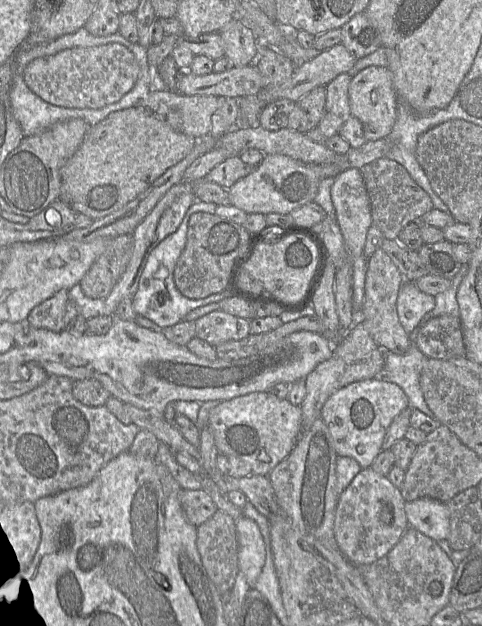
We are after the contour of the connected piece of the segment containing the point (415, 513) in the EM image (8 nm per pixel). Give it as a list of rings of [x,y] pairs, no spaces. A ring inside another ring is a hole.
[[[429,498],[405,502],[409,527],[435,540],[446,540],[450,533],[450,511],[446,503]]]

